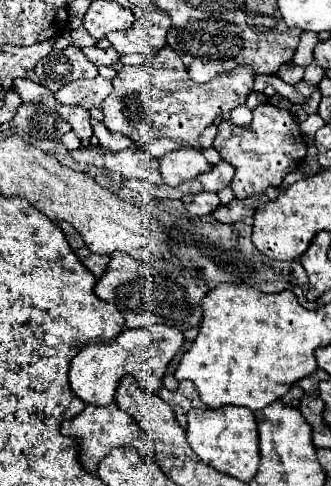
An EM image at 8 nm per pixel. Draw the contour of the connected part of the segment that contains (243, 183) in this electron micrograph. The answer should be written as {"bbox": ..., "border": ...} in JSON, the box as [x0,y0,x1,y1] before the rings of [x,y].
{"bbox":[214,103,306,199],"border":[[[270,103],[258,105],[254,109],[254,119],[248,127],[234,125],[230,119],[222,121],[218,125],[214,149],[220,153],[224,161],[228,161],[236,169],[230,187],[238,199],[260,195],[270,185],[278,187],[282,179],[296,167],[296,163],[306,157],[306,143],[296,119],[290,111],[278,109]]]}

